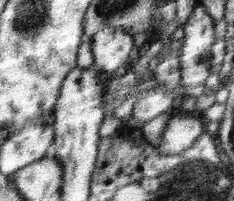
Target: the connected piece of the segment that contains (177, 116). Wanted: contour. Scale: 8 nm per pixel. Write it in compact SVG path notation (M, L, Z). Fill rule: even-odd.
M173 108L170 111L167 126L161 133L161 143L156 151L161 155L177 155L185 149L189 149L201 135L203 135L203 121L201 115L185 117L183 111Z

